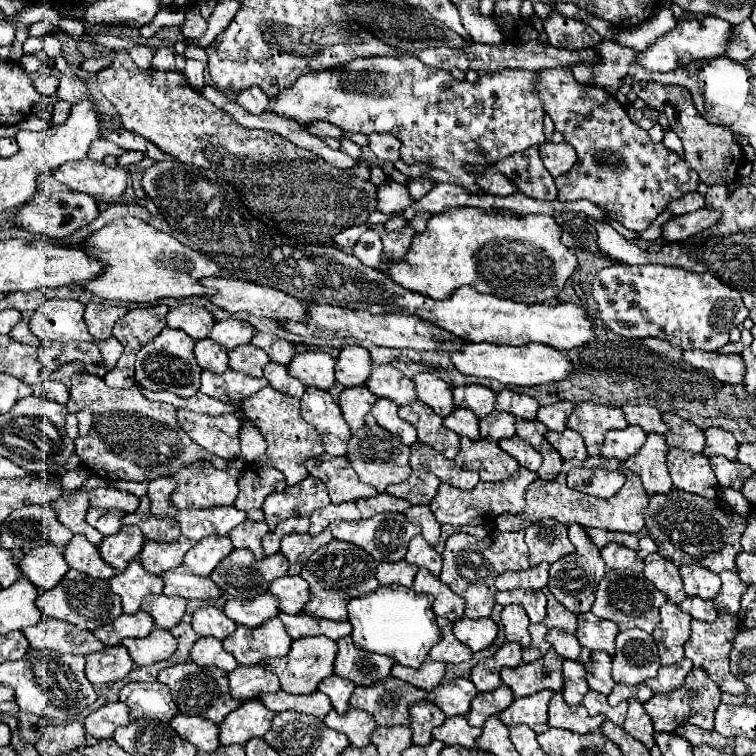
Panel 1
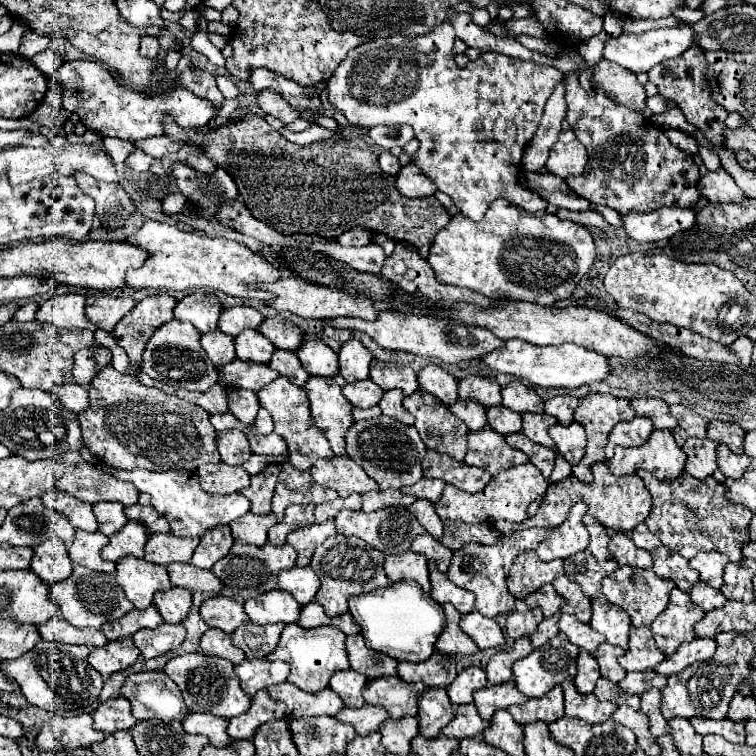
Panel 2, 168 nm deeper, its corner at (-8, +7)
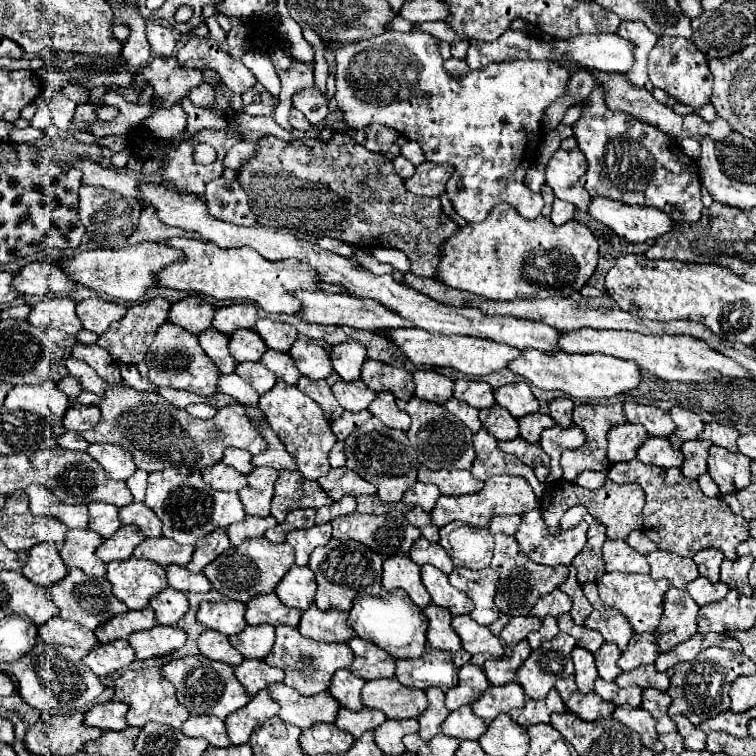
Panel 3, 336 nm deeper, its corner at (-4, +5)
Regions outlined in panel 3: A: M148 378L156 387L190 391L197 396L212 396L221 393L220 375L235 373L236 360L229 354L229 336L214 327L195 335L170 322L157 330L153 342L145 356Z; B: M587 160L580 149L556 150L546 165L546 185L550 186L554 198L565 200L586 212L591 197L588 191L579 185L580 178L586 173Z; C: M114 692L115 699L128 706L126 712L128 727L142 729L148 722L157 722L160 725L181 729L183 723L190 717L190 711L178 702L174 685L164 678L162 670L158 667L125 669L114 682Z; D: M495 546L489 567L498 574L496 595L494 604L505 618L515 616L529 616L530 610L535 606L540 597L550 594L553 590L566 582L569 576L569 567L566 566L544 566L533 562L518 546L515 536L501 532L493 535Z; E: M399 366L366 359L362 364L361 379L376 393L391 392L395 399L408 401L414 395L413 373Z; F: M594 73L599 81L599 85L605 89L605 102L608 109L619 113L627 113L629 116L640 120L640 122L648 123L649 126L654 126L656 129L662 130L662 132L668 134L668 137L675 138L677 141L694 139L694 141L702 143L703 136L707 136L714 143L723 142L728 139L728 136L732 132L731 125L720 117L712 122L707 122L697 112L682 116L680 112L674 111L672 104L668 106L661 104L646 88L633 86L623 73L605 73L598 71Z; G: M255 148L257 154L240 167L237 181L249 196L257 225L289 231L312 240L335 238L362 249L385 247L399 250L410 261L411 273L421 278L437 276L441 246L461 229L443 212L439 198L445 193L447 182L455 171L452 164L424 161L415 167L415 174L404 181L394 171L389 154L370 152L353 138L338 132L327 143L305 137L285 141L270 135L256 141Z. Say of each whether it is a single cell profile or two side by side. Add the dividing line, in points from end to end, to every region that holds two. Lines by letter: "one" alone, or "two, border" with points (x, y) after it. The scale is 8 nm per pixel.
A: two, border (198, 335), (197, 339), (201, 349), (221, 374)
B: one
C: one
D: one
E: one
F: one
G: two, border (405, 181), (404, 185), (415, 195), (438, 197)

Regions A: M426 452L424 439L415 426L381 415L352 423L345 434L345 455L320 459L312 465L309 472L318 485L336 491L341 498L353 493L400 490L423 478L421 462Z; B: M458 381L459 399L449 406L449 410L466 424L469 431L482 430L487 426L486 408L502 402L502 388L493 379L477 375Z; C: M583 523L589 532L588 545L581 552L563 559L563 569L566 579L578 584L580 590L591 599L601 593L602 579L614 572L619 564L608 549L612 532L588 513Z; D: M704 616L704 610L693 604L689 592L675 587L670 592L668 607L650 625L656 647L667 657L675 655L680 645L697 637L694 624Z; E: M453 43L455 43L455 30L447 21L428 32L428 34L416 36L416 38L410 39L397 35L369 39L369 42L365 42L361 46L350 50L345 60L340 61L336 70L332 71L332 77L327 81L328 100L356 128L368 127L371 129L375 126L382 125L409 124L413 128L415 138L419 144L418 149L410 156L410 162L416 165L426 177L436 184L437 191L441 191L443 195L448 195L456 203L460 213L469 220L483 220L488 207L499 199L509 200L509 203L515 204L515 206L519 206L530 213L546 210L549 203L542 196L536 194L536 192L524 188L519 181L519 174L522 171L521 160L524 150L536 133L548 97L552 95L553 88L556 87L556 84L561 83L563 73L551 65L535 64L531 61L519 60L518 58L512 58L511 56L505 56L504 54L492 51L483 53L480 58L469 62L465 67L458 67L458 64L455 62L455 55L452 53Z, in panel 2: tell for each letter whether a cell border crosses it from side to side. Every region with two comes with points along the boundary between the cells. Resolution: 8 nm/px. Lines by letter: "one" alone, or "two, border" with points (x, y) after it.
A: two, border (345, 455), (347, 454), (360, 466), (378, 486), (379, 490)
B: two, border (458, 399), (474, 399), (486, 407)
C: one
D: one
E: one

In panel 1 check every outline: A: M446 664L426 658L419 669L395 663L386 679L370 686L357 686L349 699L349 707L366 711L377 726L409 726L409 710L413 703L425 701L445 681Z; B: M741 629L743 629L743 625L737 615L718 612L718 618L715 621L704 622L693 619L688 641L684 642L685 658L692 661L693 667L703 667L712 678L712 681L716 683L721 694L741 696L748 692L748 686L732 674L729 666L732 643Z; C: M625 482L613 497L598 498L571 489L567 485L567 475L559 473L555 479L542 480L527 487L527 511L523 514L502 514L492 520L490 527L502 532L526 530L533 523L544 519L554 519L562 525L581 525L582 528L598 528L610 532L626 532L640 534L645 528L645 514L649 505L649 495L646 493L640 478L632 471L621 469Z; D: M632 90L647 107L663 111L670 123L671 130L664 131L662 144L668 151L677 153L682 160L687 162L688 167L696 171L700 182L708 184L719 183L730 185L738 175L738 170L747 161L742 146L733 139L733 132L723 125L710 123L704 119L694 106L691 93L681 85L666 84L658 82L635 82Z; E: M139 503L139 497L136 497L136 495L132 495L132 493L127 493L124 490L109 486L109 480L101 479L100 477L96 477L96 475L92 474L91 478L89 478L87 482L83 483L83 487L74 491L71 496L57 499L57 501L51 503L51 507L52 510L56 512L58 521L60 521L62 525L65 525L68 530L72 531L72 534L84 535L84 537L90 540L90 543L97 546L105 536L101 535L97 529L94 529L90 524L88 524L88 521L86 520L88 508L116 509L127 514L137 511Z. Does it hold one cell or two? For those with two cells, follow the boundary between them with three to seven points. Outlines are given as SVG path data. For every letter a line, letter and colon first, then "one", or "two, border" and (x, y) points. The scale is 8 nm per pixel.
A: two, border (391, 676), (417, 686), (428, 694)
B: one
C: one
D: two, border (670, 130), (681, 140), (685, 159)
E: two, border (108, 486), (93, 488), (87, 494), (89, 507)

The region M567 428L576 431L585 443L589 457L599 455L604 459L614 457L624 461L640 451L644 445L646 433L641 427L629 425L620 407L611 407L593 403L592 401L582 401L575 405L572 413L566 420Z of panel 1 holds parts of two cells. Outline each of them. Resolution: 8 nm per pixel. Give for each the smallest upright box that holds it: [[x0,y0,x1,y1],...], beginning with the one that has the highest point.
[[566,401,628,457],[599,425,646,461]]

